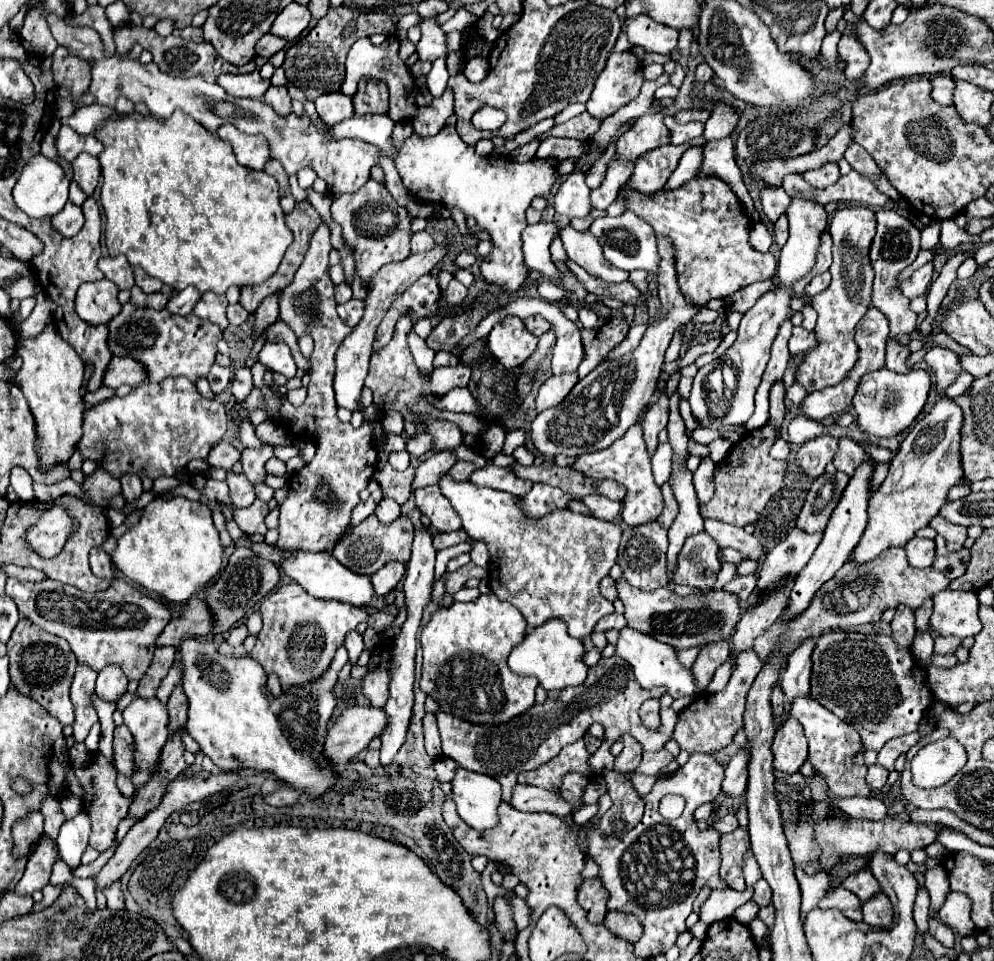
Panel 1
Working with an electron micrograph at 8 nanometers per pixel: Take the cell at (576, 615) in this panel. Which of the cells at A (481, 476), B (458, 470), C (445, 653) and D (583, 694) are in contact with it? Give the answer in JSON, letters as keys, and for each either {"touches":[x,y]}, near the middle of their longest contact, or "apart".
{"A":{"touches":[494,489]},"B":{"touches":[454,481]},"C":{"touches":[513,606]},"D":"apart"}

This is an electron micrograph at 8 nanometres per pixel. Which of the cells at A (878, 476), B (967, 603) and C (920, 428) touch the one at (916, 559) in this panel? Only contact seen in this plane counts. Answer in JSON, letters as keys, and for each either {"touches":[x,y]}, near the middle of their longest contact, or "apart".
{"A":"apart","B":"apart","C":{"touches":[909,539]}}

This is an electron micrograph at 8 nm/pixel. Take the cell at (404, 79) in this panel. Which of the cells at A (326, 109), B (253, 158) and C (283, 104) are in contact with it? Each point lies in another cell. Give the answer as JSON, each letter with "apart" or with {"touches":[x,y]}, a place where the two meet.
{"A":{"touches":[344,94]},"B":"apart","C":"apart"}

